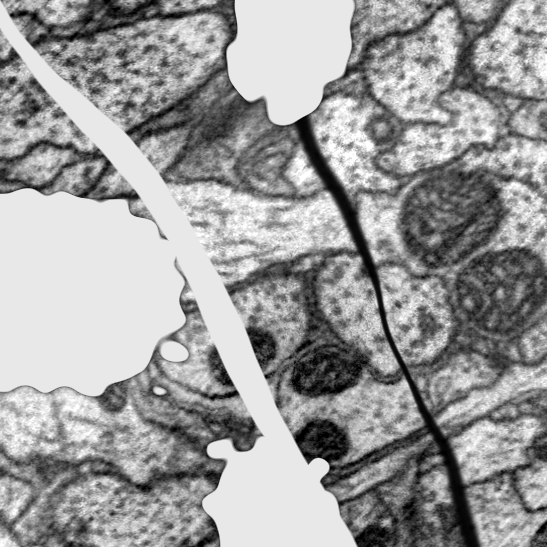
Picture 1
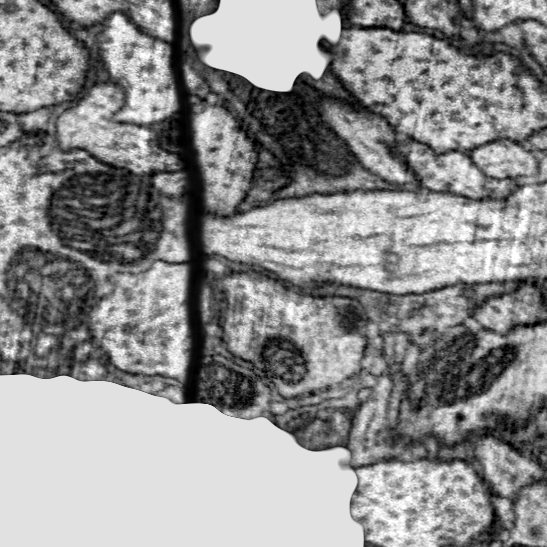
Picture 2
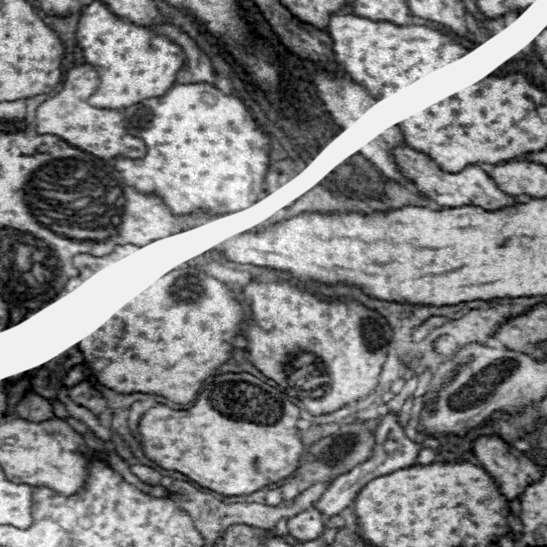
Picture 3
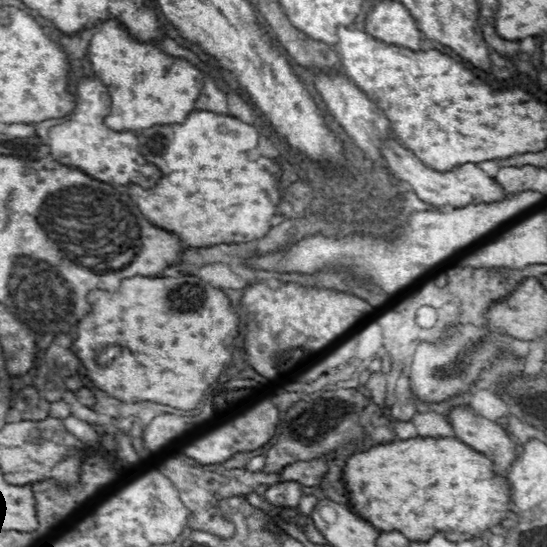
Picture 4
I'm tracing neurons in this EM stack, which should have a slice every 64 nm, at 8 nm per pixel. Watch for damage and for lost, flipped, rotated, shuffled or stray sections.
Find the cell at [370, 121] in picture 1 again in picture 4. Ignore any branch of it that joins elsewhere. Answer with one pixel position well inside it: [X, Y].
[213, 190]

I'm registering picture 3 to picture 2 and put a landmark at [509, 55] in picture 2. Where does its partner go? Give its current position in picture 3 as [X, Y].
[523, 66]

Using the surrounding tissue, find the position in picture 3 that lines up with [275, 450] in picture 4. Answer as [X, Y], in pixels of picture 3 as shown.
[296, 481]

